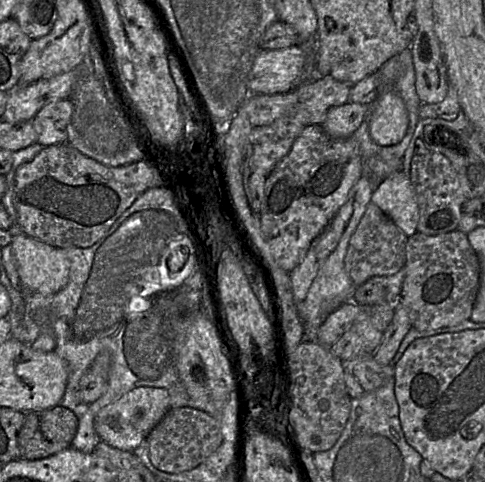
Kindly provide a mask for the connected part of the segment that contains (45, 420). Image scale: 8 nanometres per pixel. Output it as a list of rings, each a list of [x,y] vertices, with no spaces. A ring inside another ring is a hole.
[[[60,404],[50,409],[25,413],[24,424],[18,434],[20,458],[38,460],[71,446],[77,432],[79,417]]]

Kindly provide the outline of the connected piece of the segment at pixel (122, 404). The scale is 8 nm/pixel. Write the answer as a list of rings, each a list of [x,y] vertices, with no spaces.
[[[137,387],[117,401],[103,407],[95,416],[94,428],[101,441],[120,450],[134,451],[169,410],[169,395],[165,389]]]

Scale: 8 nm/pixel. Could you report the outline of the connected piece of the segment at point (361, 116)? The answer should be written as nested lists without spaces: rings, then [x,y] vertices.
[[[347,102],[330,108],[322,127],[334,139],[349,138],[366,120],[368,112],[367,105]]]

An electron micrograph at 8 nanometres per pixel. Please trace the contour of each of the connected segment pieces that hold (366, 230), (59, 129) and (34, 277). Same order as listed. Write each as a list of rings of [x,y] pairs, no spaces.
[[[369,202],[363,217],[352,234],[344,264],[356,286],[376,276],[389,276],[404,267],[408,236],[373,202]]]
[[[69,99],[45,105],[33,118],[33,126],[38,134],[37,143],[43,147],[66,143],[72,113],[73,105]]]
[[[24,233],[14,234],[10,243],[19,274],[19,288],[48,296],[61,290],[69,280],[70,263],[63,248],[49,245]]]

